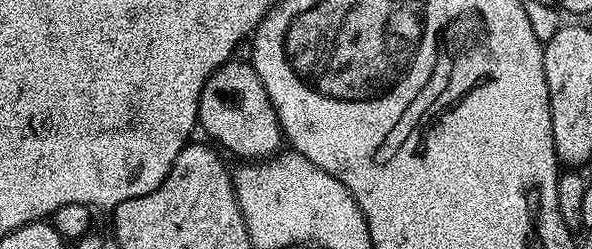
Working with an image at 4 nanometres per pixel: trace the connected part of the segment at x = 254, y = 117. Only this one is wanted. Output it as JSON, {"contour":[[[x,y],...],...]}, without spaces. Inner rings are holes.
{"contour":[[[240,59],[227,60],[204,83],[198,106],[198,124],[209,136],[205,137],[219,145],[225,153],[233,152],[244,162],[256,162],[281,151],[282,133],[278,114],[266,94],[266,86],[262,86],[262,78],[258,78],[247,59]]]}

